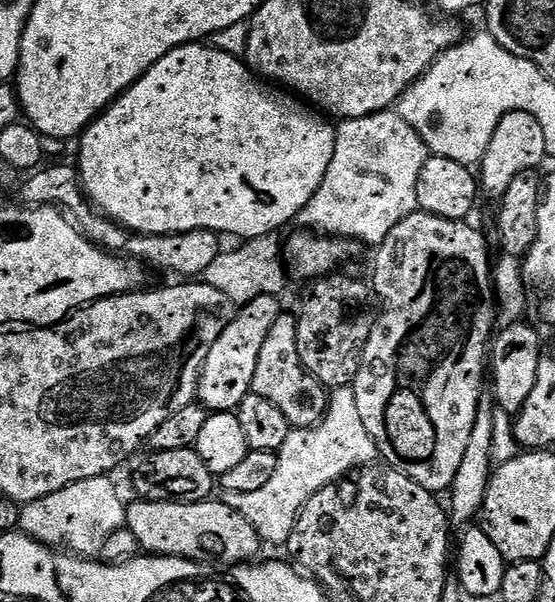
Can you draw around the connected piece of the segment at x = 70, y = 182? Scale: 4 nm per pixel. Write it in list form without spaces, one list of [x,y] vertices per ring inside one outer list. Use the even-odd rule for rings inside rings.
[[[46,165],[35,170],[27,179],[30,180],[22,187],[23,204],[61,208],[67,216],[76,220],[78,230],[102,250],[112,255],[133,257],[145,264],[147,268],[155,267],[158,271],[171,271],[172,274],[178,275],[174,277],[190,281],[195,277],[205,276],[208,265],[212,265],[212,261],[216,261],[216,257],[224,250],[223,240],[216,231],[189,231],[179,235],[136,235],[121,227],[119,223],[113,223],[111,219],[105,217],[90,219],[96,215],[96,211],[87,199],[86,192],[82,190],[82,180],[79,179],[77,170],[73,166]]]

